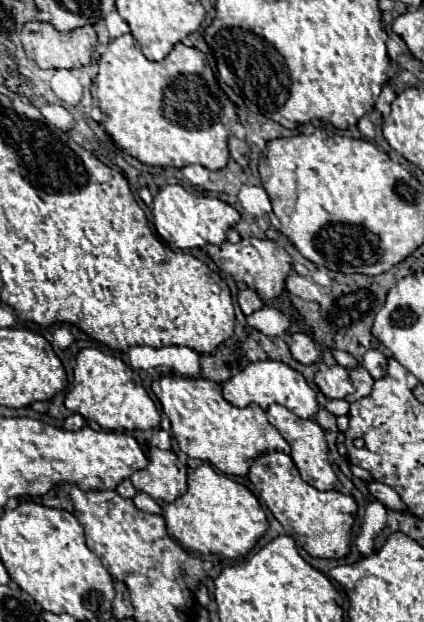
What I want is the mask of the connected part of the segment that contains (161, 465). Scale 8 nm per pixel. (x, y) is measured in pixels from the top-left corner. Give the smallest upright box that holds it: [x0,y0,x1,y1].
[131,447,187,507]

